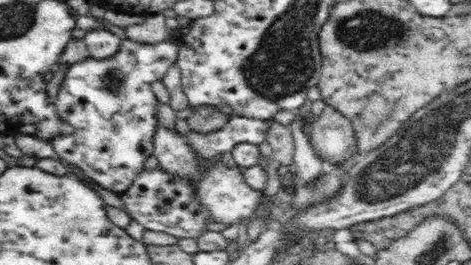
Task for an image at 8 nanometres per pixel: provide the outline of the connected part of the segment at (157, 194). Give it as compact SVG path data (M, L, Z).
M162 168L143 169L135 176L133 184L121 194L125 210L147 230L159 231L175 236L178 239L194 238L202 235L210 223L209 211L196 202L194 186L186 180L174 178Z

